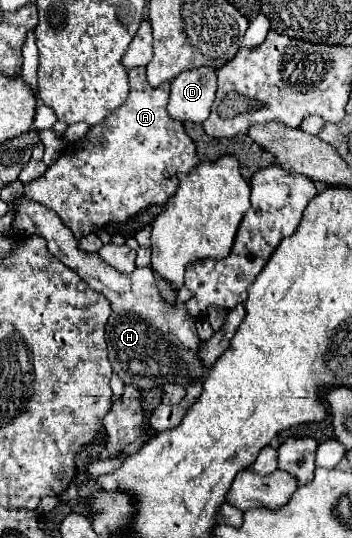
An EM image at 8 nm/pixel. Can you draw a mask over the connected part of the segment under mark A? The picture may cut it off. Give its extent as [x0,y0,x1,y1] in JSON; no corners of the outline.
[25,66,199,240]

